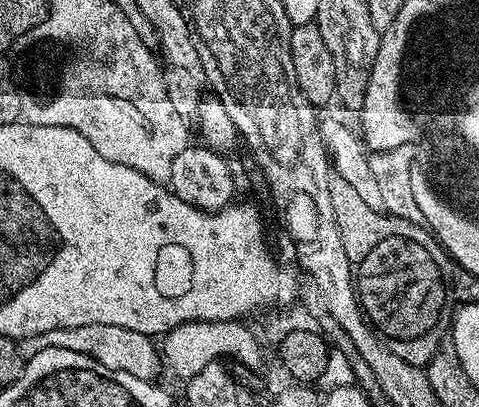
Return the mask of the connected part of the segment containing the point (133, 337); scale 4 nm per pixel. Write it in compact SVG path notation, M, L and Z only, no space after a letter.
M82 324L82 328L62 328L19 339L25 360L46 348L70 348L70 352L90 356L114 372L130 372L130 376L138 376L138 380L156 382L162 371L162 354L157 343L155 346L152 342L155 341L147 334L134 332L130 328L118 328L114 324Z

